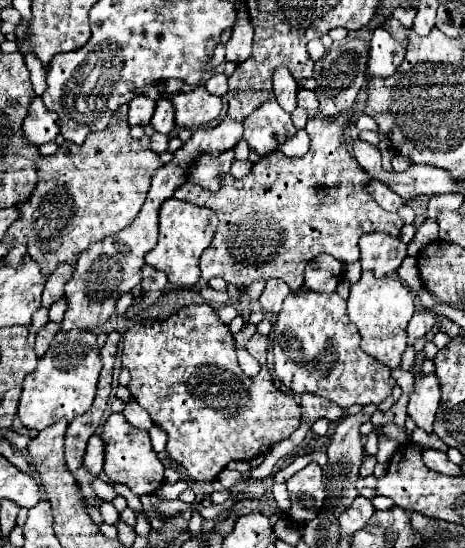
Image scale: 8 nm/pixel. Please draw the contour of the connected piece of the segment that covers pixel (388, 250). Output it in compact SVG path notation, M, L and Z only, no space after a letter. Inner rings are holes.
M371 234L359 244L363 270L373 270L375 276L389 276L401 266L407 256L407 244L387 234Z

